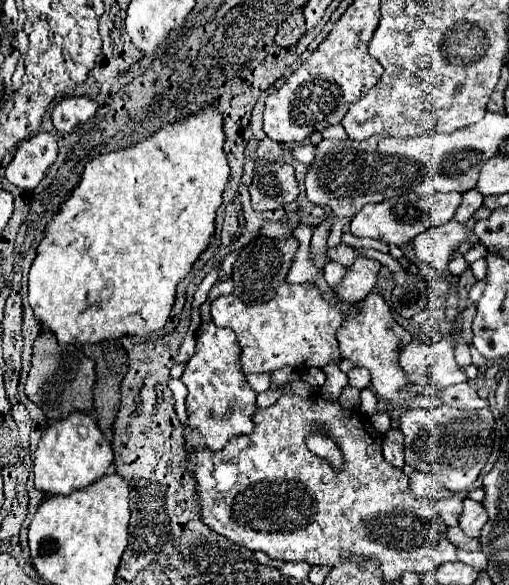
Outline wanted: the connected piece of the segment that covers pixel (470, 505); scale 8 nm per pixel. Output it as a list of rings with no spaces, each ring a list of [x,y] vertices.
[[[464,499],[464,511],[460,515],[460,527],[464,529],[464,533],[478,537],[478,533],[486,521],[488,521],[488,513],[486,513],[484,505],[480,505],[472,499]]]

